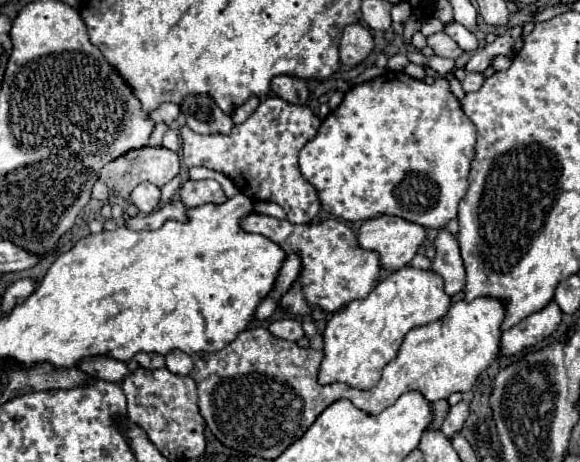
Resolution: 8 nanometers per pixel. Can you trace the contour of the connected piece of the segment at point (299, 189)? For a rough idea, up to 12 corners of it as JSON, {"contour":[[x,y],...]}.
{"contour":[[267,97],[229,135],[179,135],[187,167],[225,173],[279,203],[289,223],[319,213],[299,171],[321,121]]}

